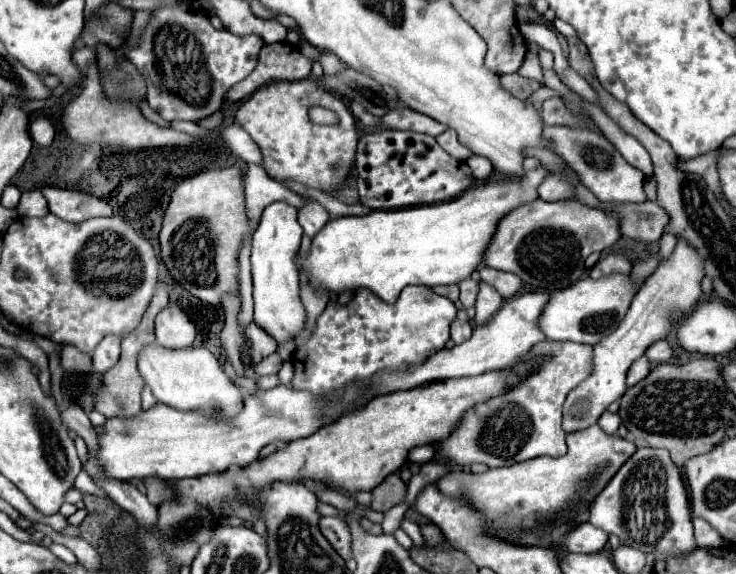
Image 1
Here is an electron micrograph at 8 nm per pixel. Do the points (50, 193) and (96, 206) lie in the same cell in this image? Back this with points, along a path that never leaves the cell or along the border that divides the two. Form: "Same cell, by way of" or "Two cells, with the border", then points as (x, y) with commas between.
Same cell, by way of (77, 198)

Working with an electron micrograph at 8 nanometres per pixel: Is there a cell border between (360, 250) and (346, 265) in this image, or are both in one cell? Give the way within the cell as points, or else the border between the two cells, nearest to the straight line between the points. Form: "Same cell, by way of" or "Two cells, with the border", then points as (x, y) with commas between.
Same cell, by way of (351, 260)

